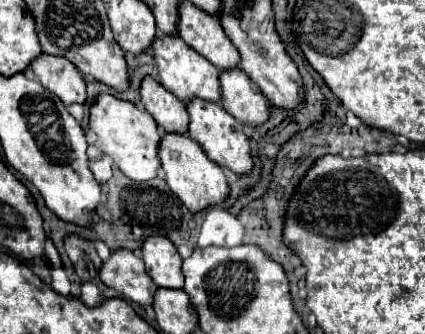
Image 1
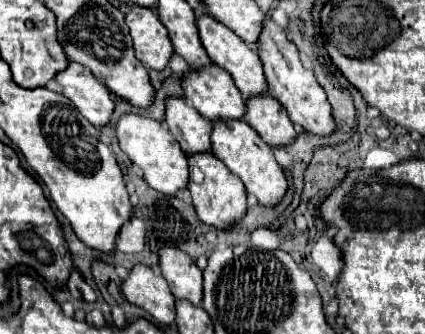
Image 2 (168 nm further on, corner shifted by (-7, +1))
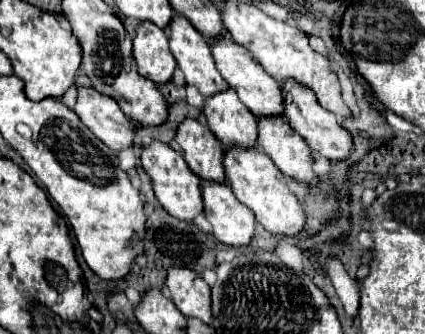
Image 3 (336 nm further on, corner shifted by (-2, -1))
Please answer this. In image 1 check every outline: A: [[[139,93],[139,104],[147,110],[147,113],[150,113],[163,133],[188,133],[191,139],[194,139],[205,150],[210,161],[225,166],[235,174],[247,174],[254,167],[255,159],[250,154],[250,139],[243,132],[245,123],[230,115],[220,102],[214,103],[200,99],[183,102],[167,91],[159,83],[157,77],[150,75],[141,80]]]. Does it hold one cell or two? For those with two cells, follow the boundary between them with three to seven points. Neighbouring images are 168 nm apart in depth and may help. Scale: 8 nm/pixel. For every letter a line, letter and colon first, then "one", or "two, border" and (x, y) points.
A: two, border (187, 103), (184, 106), (188, 116), (187, 132)

